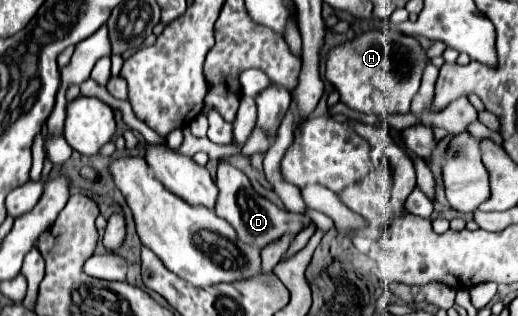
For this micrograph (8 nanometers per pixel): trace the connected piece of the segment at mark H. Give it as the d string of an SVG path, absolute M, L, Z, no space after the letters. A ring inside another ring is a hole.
M395 28L369 30L329 52L327 80L337 88L341 102L347 108L365 114L393 116L409 110L411 100L419 90L425 62L425 50L411 36L405 36Z

